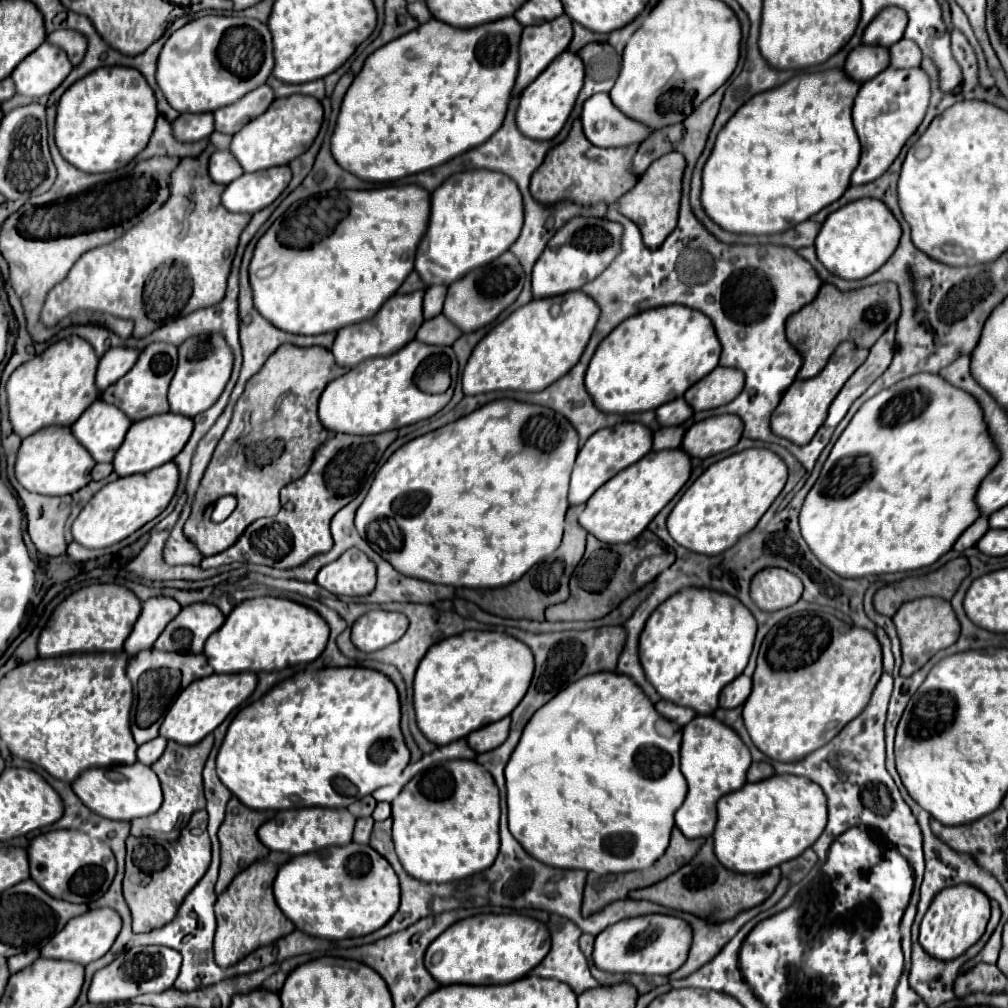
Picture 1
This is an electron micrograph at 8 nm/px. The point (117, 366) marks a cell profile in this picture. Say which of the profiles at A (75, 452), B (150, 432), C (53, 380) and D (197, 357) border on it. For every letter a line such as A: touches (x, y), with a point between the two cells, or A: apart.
A: apart
B: apart
C: touches (95, 375)
D: apart

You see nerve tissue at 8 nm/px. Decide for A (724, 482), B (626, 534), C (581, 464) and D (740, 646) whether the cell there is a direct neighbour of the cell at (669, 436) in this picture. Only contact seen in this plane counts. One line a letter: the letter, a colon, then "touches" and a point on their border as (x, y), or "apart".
A: apart
B: touches (666, 449)
C: touches (652, 440)
D: apart

